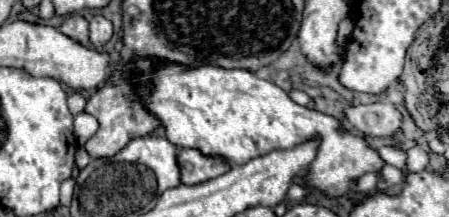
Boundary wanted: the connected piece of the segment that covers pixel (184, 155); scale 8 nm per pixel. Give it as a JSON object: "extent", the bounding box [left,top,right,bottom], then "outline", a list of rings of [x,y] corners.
{"extent":[178,148,230,184],"outline":[[[182,148],[178,152],[178,166],[184,184],[200,184],[230,170],[222,156],[206,156],[196,148]]]}

